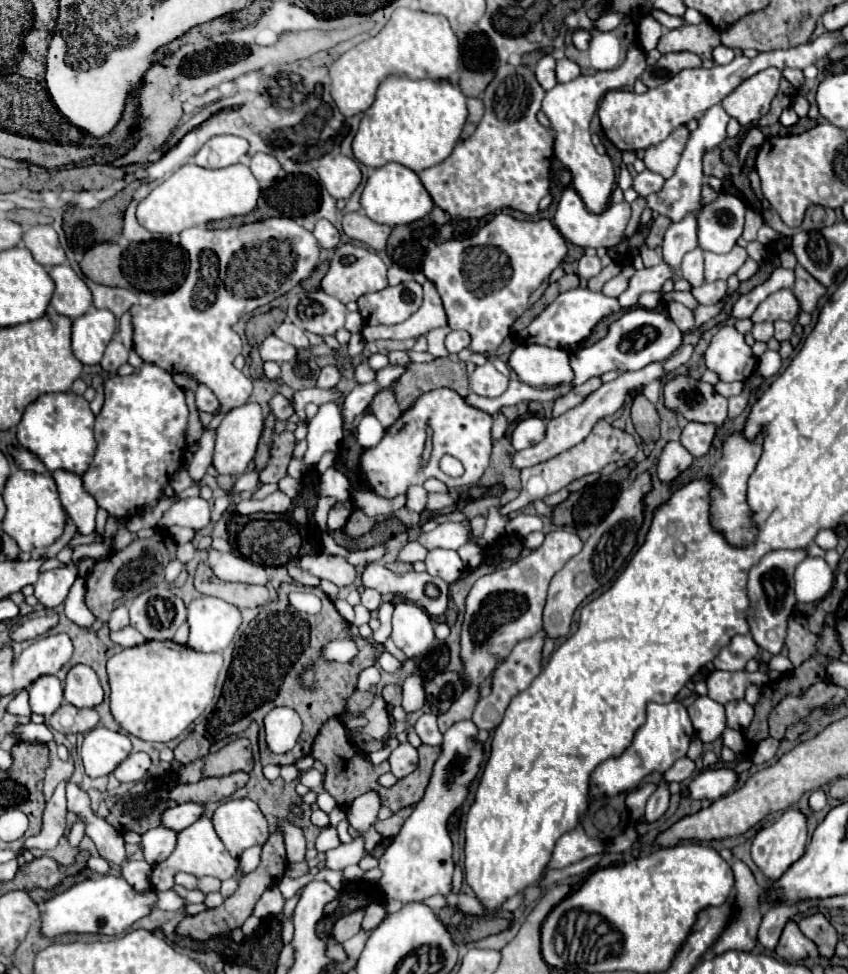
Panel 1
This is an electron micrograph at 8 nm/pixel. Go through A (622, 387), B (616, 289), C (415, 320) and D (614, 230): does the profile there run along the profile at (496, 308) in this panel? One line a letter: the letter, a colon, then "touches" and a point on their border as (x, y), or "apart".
A: apart
B: apart
C: touches (440, 298)
D: touches (559, 232)

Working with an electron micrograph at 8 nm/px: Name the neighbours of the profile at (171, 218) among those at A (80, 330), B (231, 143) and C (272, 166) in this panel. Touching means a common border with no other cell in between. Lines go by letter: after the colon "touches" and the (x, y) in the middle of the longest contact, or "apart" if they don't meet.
A: apart
B: touches (213, 168)
C: touches (256, 179)

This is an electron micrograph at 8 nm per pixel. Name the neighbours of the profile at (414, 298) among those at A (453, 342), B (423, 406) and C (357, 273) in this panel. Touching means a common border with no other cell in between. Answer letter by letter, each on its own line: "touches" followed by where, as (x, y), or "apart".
A: apart
B: apart
C: touches (372, 291)

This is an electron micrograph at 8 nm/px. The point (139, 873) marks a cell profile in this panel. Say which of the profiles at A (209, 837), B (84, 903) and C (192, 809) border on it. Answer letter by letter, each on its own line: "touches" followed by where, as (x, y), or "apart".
A: touches (149, 875)
B: touches (130, 884)
C: apart

